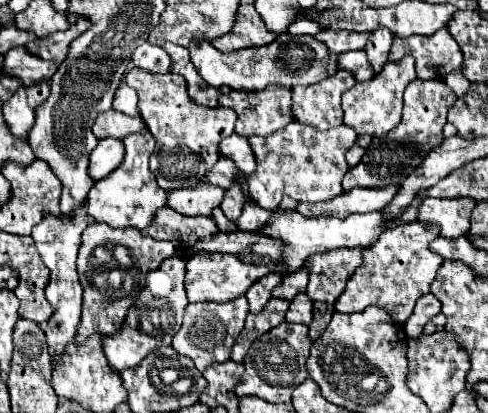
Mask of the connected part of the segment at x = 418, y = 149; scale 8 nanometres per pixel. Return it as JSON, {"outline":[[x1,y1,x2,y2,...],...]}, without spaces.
{"outline":[[414,79,404,93,404,117,400,127,392,131,392,135,384,139,374,139,362,159,374,159,374,163,360,161,356,167,348,171,342,179,344,191,350,191,354,187,370,187,370,189,382,189,388,185,400,185,410,171,418,167,418,163,424,161,424,157,442,143,442,127,446,123,448,107,456,101,456,95,444,85,444,81,430,79]]}

